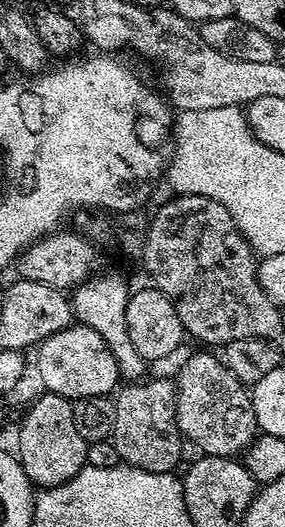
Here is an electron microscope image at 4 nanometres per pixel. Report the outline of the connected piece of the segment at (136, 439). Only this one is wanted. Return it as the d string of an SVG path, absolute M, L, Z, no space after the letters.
M156 375L150 379L124 384L114 394L117 419L113 422L111 440L124 465L132 465L141 471L175 473L185 446L185 438L175 418L175 381Z

